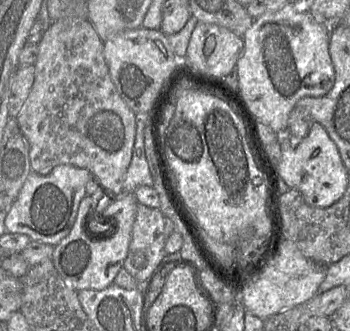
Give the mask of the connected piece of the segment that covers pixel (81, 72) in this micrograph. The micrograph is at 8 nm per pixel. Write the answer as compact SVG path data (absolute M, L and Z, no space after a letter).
M62 18L51 22L37 45L34 82L16 117L29 143L31 170L46 175L57 165L85 168L105 190L115 196L122 194L124 177L132 157L136 115L123 101L111 80L103 55L104 42L88 19Z

